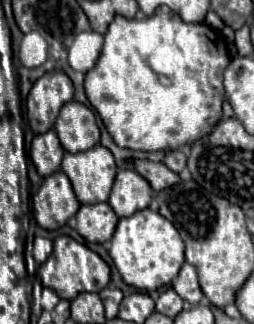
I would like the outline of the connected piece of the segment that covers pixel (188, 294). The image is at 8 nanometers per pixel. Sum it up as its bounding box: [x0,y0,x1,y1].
[172,262,204,304]

